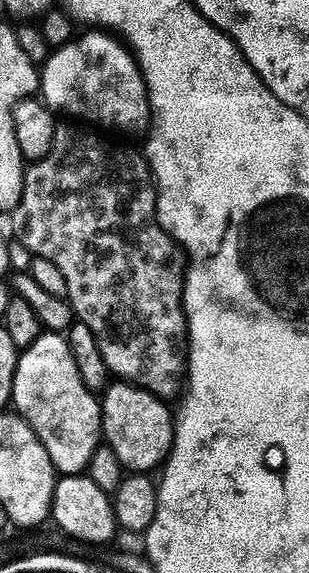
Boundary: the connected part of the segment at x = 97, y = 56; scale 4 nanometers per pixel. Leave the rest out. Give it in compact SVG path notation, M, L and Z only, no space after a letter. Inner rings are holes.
M84 32L88 33L81 37L79 34L49 52L39 70L39 96L57 114L69 113L72 116L69 118L79 119L89 126L101 130L113 129L116 133L147 134L152 123L152 108L135 57L115 36L107 32Z

